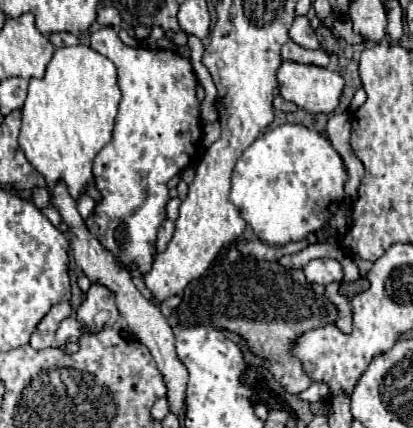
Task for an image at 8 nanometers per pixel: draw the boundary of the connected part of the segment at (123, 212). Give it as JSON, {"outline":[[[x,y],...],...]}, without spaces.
{"outline":[[[102,27],[100,31],[92,33],[92,37],[90,37],[90,47],[92,47],[94,51],[106,55],[106,57],[116,65],[118,83],[120,83],[120,91],[122,91],[122,101],[120,101],[120,107],[118,107],[118,117],[116,117],[112,141],[110,141],[110,143],[96,155],[96,159],[94,159],[94,179],[96,179],[96,187],[100,189],[104,201],[100,201],[98,207],[96,207],[96,211],[94,211],[94,215],[92,215],[90,219],[86,219],[86,225],[88,225],[88,231],[90,231],[92,235],[96,235],[96,239],[100,239],[100,243],[102,243],[108,251],[112,251],[112,253],[116,255],[116,259],[118,259],[124,267],[128,267],[130,263],[134,263],[134,265],[140,267],[140,273],[144,273],[144,271],[148,271],[148,267],[150,267],[150,263],[152,263],[152,255],[156,253],[156,249],[154,249],[156,231],[158,231],[160,223],[166,219],[166,203],[168,203],[168,199],[170,199],[170,197],[168,197],[168,187],[166,187],[166,183],[168,183],[172,177],[176,177],[176,175],[190,163],[190,157],[196,153],[196,145],[200,143],[200,131],[202,131],[202,129],[200,129],[200,103],[198,103],[198,99],[196,99],[196,83],[198,83],[198,81],[196,81],[196,75],[194,75],[192,65],[190,65],[188,59],[180,57],[178,53],[174,53],[174,51],[170,51],[170,49],[128,47],[128,45],[124,45],[124,43],[120,41],[118,33],[116,33],[112,27]]]}

